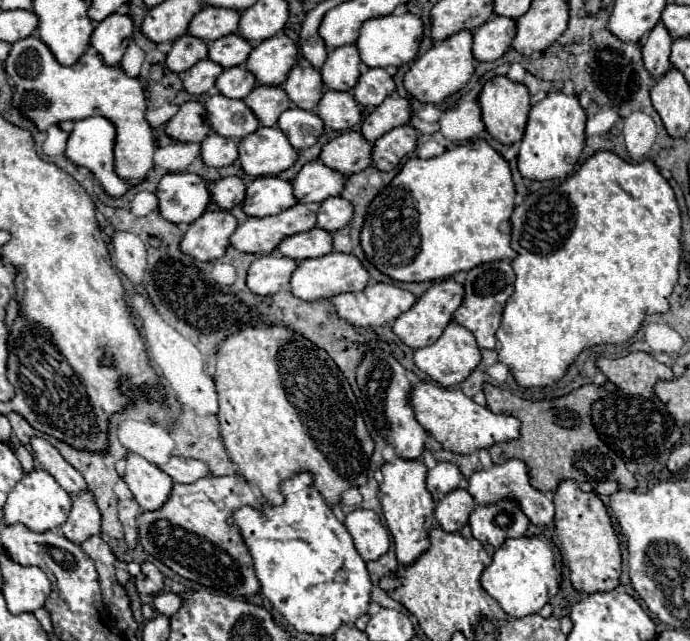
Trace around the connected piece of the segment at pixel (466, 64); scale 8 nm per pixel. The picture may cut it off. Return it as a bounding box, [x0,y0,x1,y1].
[404,31,474,103]

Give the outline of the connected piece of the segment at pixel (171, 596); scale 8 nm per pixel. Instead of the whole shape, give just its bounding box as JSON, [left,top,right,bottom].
[154,593,186,615]

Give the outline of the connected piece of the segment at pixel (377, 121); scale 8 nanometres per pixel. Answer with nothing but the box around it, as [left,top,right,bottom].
[360,97,410,143]

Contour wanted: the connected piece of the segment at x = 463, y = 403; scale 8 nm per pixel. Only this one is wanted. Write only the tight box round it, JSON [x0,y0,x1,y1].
[412,383,520,453]

